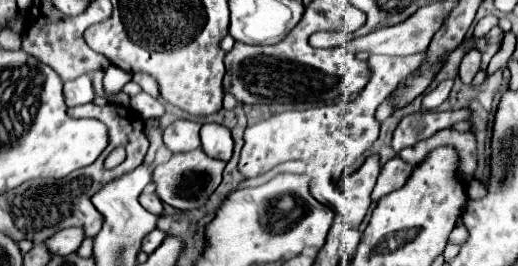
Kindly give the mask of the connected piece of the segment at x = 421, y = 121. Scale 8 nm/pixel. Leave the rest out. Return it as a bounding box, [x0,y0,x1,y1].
[393,108,471,154]

